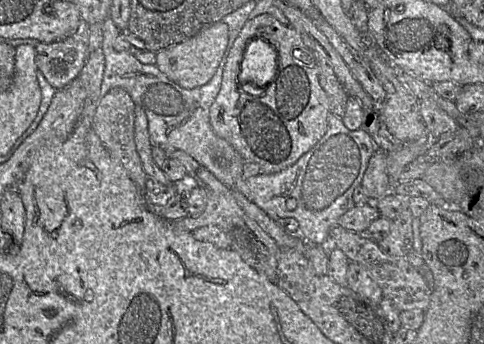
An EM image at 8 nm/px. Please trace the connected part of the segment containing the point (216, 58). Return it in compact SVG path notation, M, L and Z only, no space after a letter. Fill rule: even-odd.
M222 20L211 24L191 38L156 52L158 69L184 89L206 84L215 74L229 41L229 27Z

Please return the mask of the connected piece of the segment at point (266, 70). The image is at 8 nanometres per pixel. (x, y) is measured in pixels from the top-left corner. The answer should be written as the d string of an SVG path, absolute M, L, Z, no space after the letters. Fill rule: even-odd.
M262 38L251 40L241 63L239 82L245 82L245 90L254 89L257 85L271 82L277 65L275 48Z

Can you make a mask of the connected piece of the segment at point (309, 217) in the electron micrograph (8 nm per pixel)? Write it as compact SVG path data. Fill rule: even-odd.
M330 113L324 136L290 167L274 173L259 174L245 180L251 194L251 202L277 222L282 218L294 218L299 224L298 234L307 244L321 245L328 240L330 230L338 219L355 206L353 191L361 184L369 160L377 147L366 129L349 130L339 118Z

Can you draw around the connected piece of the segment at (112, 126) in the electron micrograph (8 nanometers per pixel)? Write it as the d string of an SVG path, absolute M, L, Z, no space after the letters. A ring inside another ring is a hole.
M112 88L101 97L97 105L92 120L92 129L108 152L121 164L132 182L143 193L147 174L143 169L135 144L135 107L136 105L124 89Z

